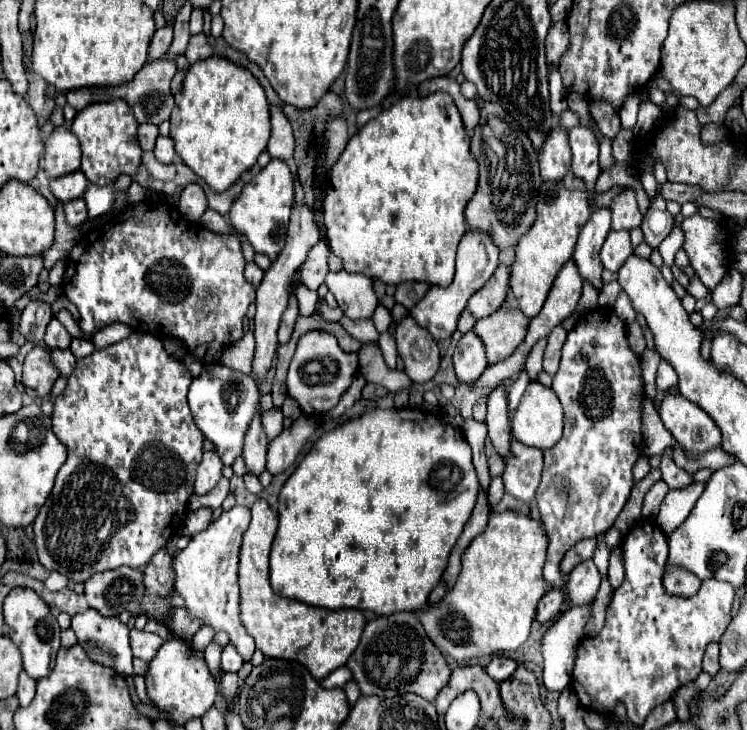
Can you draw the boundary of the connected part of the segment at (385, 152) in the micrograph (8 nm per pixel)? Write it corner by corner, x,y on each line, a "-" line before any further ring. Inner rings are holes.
403,96
395,100
387,110
383,110
377,118
369,120
355,136
349,138
345,150
341,152
339,160
333,164
333,174
329,172
329,184
327,192
323,198
323,220
325,220
325,230
327,230
327,240
331,246
331,252
339,256
345,264
347,272
359,272
369,278
379,278
385,284
399,284
407,280
419,280
427,284
437,284
437,286
447,286
451,284
455,276
455,250
465,234
465,200
469,200
469,194
473,188
477,188
477,162
473,160
469,152
469,138
465,134
465,128
461,124
461,116
451,100
451,96
425,96
425,98
411,98

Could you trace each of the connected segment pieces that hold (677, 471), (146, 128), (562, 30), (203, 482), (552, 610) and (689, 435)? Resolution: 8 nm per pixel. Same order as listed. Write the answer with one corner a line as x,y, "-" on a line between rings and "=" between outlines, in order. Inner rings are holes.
673,446
665,448
663,456
661,456
661,474
663,480
667,482
669,488
683,488
685,484
691,484
691,474
681,470
675,462
673,462
=
139,124
139,144
141,144
143,150
153,150
157,136
159,136
157,126
153,126
153,124
=
559,20
559,22
553,22
551,28
549,28
549,34
547,34
547,64
559,64
559,58
561,54
565,52
565,48
569,46
569,32
567,32
567,24
565,20
=
205,452
203,454
203,460
197,468
197,478
195,478
195,486
193,486
193,492
203,496
203,494
209,494
217,482
221,480
221,468
223,468
223,462
221,458
215,454
215,452
=
551,588
539,602
537,606
537,620
539,622
547,622
547,620
555,620
559,616
561,610
561,600
563,600
563,592
557,588
=
667,392
659,406
659,416
663,426
691,458
699,458
707,450
721,446
721,430
713,418
681,394

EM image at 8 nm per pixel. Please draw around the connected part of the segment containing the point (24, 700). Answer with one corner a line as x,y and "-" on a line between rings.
25,672
19,674
19,686
17,686
17,694
15,696
19,698
21,706
27,706
35,696
35,680
31,676
27,676

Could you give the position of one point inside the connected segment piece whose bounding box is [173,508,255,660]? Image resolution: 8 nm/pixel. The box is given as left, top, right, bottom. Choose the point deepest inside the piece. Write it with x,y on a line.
206,571

